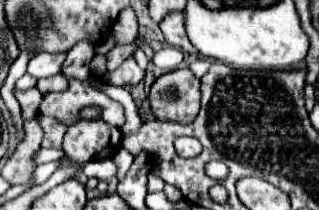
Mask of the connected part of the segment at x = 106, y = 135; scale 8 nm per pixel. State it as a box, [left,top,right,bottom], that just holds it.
[63,120,111,168]

